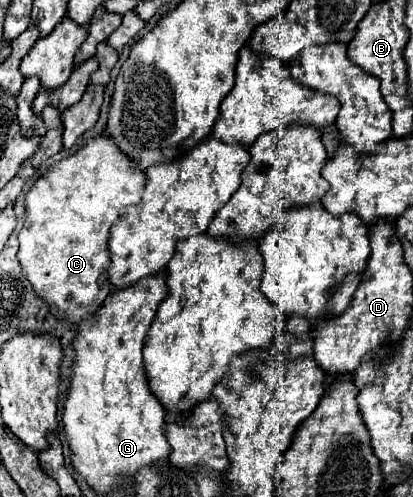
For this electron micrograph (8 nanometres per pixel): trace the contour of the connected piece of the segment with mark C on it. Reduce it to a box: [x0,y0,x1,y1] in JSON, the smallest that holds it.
[18,133,146,327]

